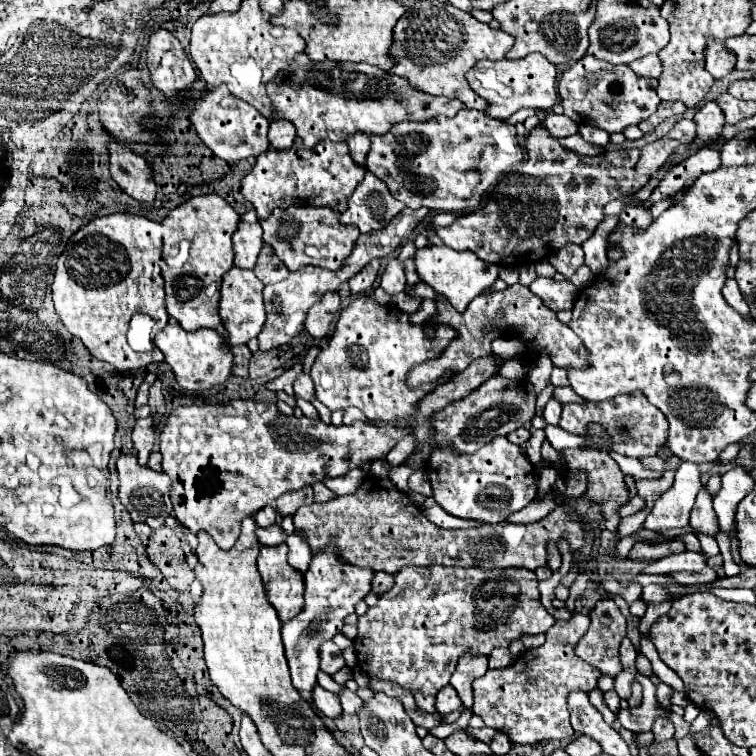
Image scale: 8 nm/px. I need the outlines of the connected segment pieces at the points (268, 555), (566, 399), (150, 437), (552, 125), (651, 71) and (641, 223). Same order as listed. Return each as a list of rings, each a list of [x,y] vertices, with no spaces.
[[[262,547],[258,569],[266,583],[268,601],[278,611],[280,621],[288,621],[300,613],[304,605],[304,577],[298,569],[288,565],[288,547]]]
[[[556,387],[554,393],[552,393],[552,397],[558,399],[562,405],[566,405],[566,403],[584,403],[570,387]]]
[[[152,417],[146,419],[138,419],[132,431],[132,441],[134,441],[134,449],[138,451],[138,455],[148,457],[154,443],[156,443],[156,433],[154,433],[154,425],[152,425]]]
[[[550,113],[540,123],[540,127],[548,129],[548,133],[552,133],[552,137],[570,137],[570,135],[578,133],[578,125],[572,119],[568,119],[566,115],[556,115],[556,113]]]
[[[648,55],[648,57],[642,57],[642,59],[636,59],[632,61],[628,67],[632,67],[632,71],[640,77],[660,77],[662,73],[662,67],[660,67],[660,59],[658,55]]]
[[[628,207],[620,213],[620,223],[632,227],[648,227],[652,223],[652,217],[642,207]]]

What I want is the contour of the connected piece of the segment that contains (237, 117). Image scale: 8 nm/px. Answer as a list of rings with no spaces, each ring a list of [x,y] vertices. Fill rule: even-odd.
[[[206,87],[196,103],[196,109],[190,115],[190,121],[192,121],[198,137],[202,139],[202,143],[206,147],[210,147],[216,157],[226,159],[226,161],[258,157],[260,153],[268,151],[268,147],[270,147],[270,141],[268,141],[270,121],[264,115],[260,115],[252,105],[234,98],[230,93],[221,98],[214,97],[214,88]]]

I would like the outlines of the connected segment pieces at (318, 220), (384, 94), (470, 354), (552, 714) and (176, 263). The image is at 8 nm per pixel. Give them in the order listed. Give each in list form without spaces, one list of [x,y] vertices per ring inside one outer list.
[[[288,207],[274,209],[268,219],[260,219],[264,229],[264,241],[274,247],[278,259],[290,269],[298,271],[304,265],[340,269],[342,261],[352,253],[360,231],[354,225],[340,223],[340,213],[330,207]]]
[[[304,53],[296,55],[266,89],[274,105],[274,117],[292,121],[308,149],[322,139],[342,143],[356,133],[384,135],[400,121],[430,121],[440,115],[452,119],[464,107],[458,99],[420,93],[420,89],[410,87],[407,79],[375,66],[336,61],[314,63]]]
[[[516,283],[510,285],[506,291],[494,291],[488,295],[479,295],[470,302],[468,309],[464,313],[456,313],[452,305],[448,305],[446,297],[436,297],[434,299],[438,313],[432,315],[424,324],[424,331],[429,339],[435,336],[435,325],[452,325],[458,333],[440,353],[440,357],[432,361],[424,361],[424,365],[416,365],[408,371],[408,387],[418,389],[420,385],[432,385],[438,383],[446,373],[462,373],[472,361],[478,361],[482,357],[494,357],[492,353],[492,341],[496,337],[504,337],[506,333],[518,335],[526,347],[524,359],[538,359],[542,353],[548,353],[552,357],[554,367],[562,369],[584,369],[588,367],[588,349],[580,341],[580,337],[564,323],[558,321],[556,313],[548,309],[540,297],[536,297],[528,287]]]
[[[572,613],[568,621],[556,621],[552,629],[546,631],[546,643],[526,653],[524,671],[520,671],[518,665],[510,665],[502,669],[488,669],[484,677],[478,677],[472,685],[474,687],[474,705],[472,705],[474,715],[482,717],[486,727],[504,731],[514,743],[520,743],[520,745],[534,745],[548,739],[572,739],[574,729],[570,725],[570,713],[568,713],[568,703],[566,703],[568,693],[572,689],[592,691],[600,677],[600,673],[592,669],[592,665],[588,665],[586,661],[580,661],[580,657],[576,657],[574,653],[574,645],[588,631],[588,617],[590,617],[588,613]]]
[[[200,195],[184,201],[168,213],[164,227],[164,263],[162,277],[166,281],[166,311],[186,331],[200,327],[214,329],[226,337],[218,315],[222,275],[232,269],[232,233],[236,231],[240,215],[220,195]]]

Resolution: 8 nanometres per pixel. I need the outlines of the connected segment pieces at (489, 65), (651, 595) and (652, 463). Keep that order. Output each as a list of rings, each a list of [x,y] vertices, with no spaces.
[[[532,53],[518,61],[510,61],[510,59],[478,61],[466,73],[466,79],[468,79],[470,87],[490,103],[486,113],[494,119],[508,119],[522,107],[548,111],[558,101],[556,65],[552,65],[542,53]]]
[[[646,585],[642,589],[642,599],[646,603],[660,603],[660,601],[672,601],[672,593],[668,593],[660,585]]]
[[[652,455],[652,457],[642,457],[642,459],[638,459],[644,467],[648,467],[648,469],[652,469],[652,471],[664,471],[664,467],[666,467],[666,461],[660,457],[660,455]]]

